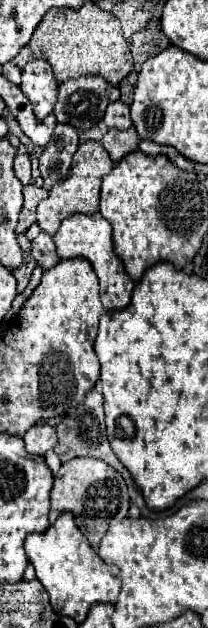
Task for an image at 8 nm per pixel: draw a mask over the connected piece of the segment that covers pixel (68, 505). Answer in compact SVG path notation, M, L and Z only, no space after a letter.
M74 458L58 470L54 476L54 488L50 492L50 524L56 522L56 518L62 512L72 512L76 526L80 532L88 538L90 546L96 550L102 536L106 534L110 520L122 520L128 514L128 490L124 478L112 470L106 462L100 462L96 458Z

